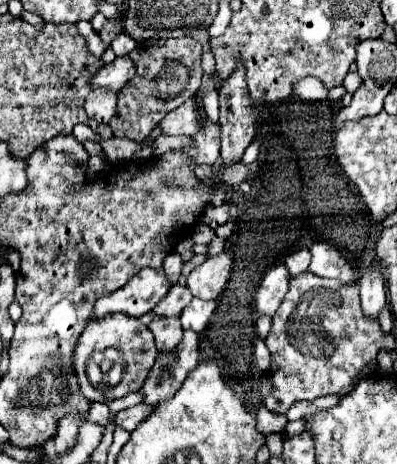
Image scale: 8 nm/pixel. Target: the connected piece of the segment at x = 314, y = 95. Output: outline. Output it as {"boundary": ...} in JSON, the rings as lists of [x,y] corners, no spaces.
{"boundary":[[[300,78],[294,82],[294,96],[302,102],[322,102],[328,96],[328,90],[318,78]]]}

